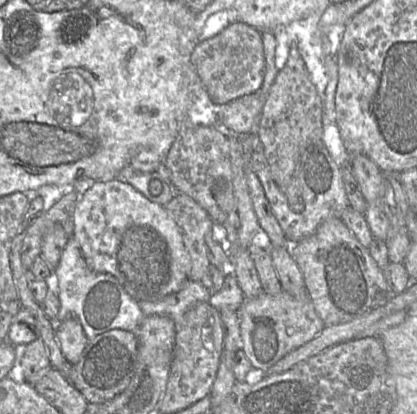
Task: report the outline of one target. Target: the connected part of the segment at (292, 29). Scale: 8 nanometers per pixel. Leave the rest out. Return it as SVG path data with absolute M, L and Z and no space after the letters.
M305 16L287 25L276 27L272 32L276 40L275 67L279 71L286 65L292 42L295 41L306 67L309 78L315 86L322 101L322 141L334 162L341 168L349 165L349 158L341 140L340 131L336 124L335 95L339 81L338 49L345 26L331 25L321 30L316 18Z

